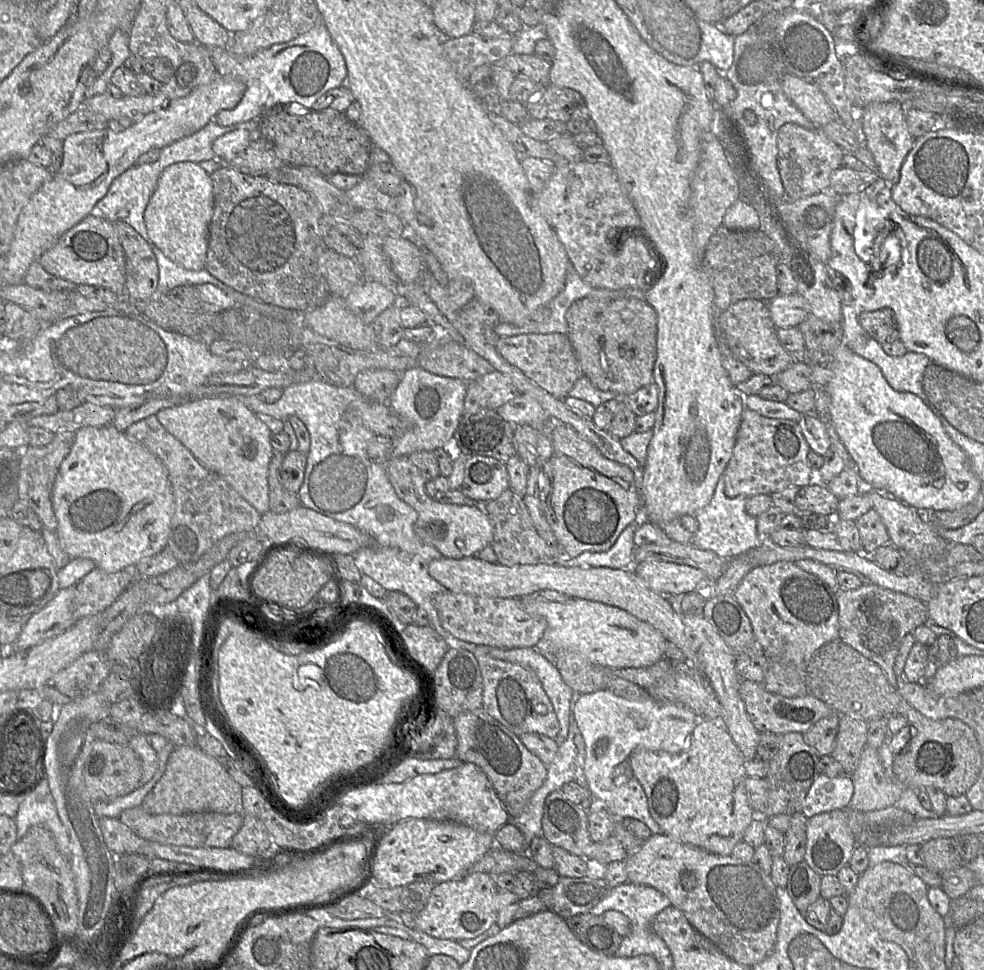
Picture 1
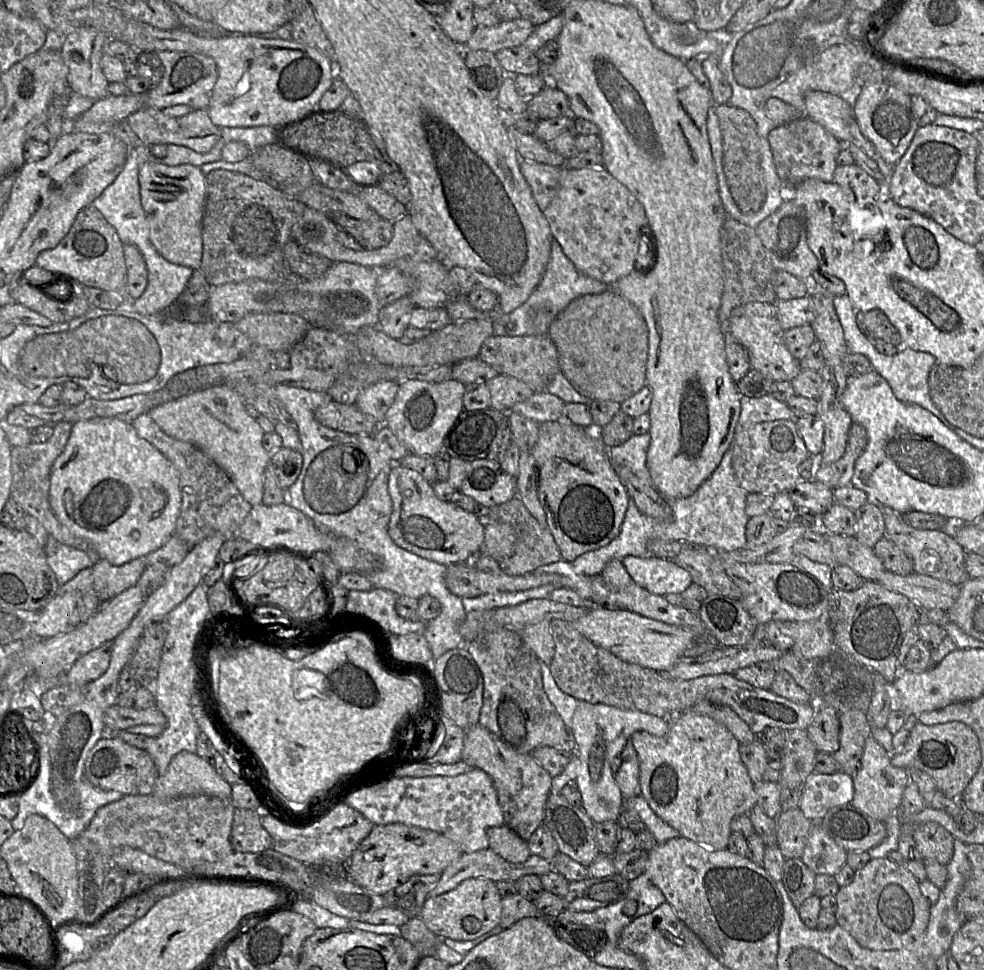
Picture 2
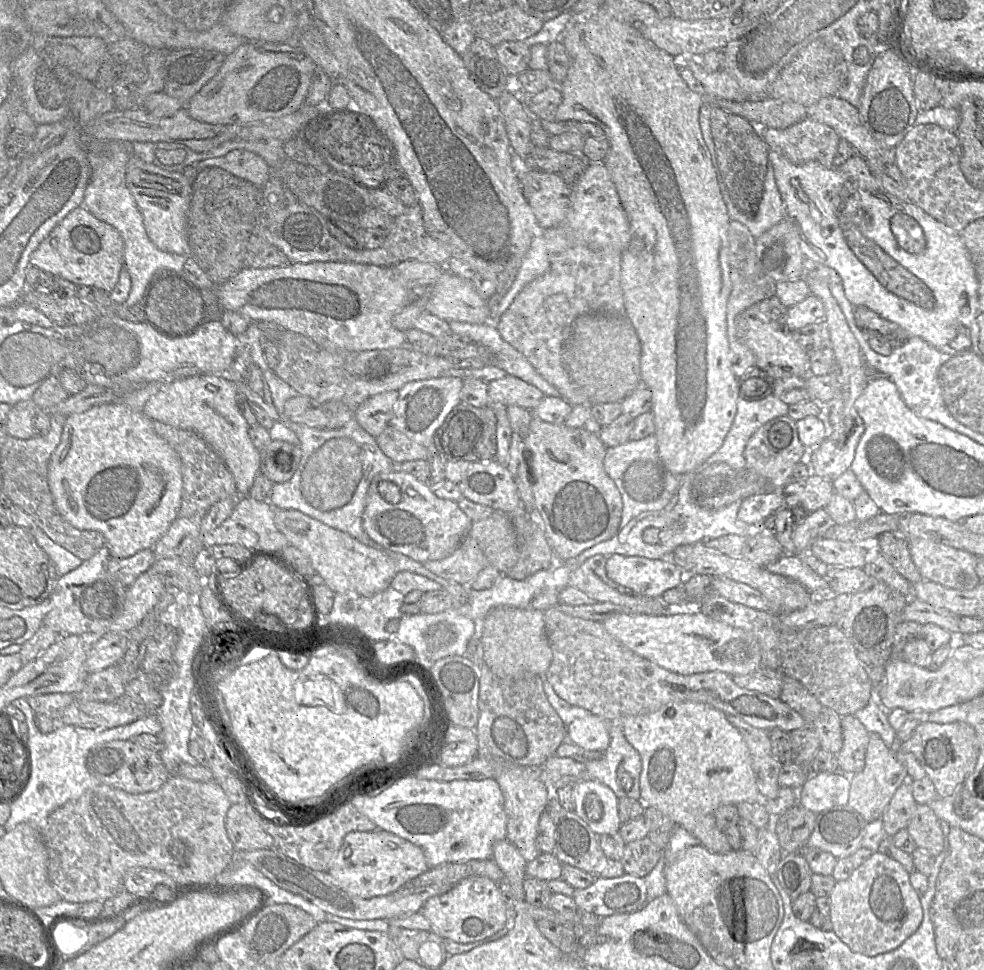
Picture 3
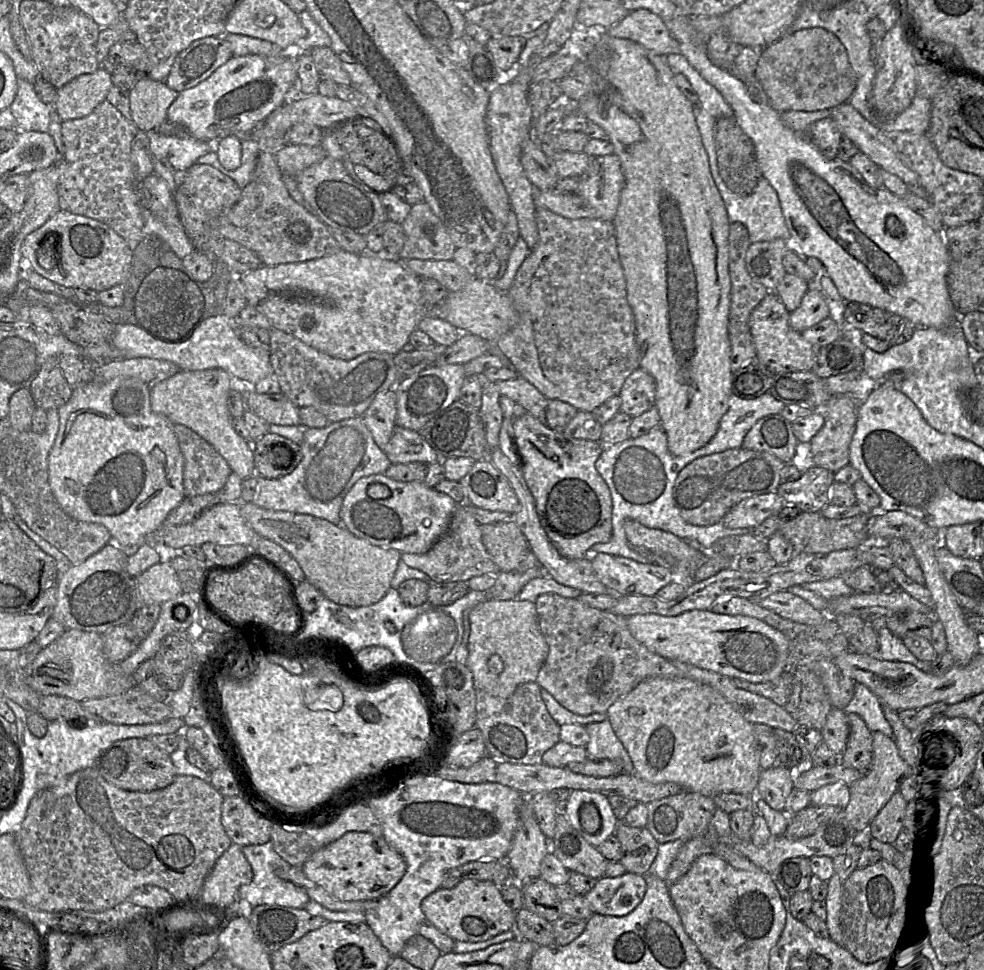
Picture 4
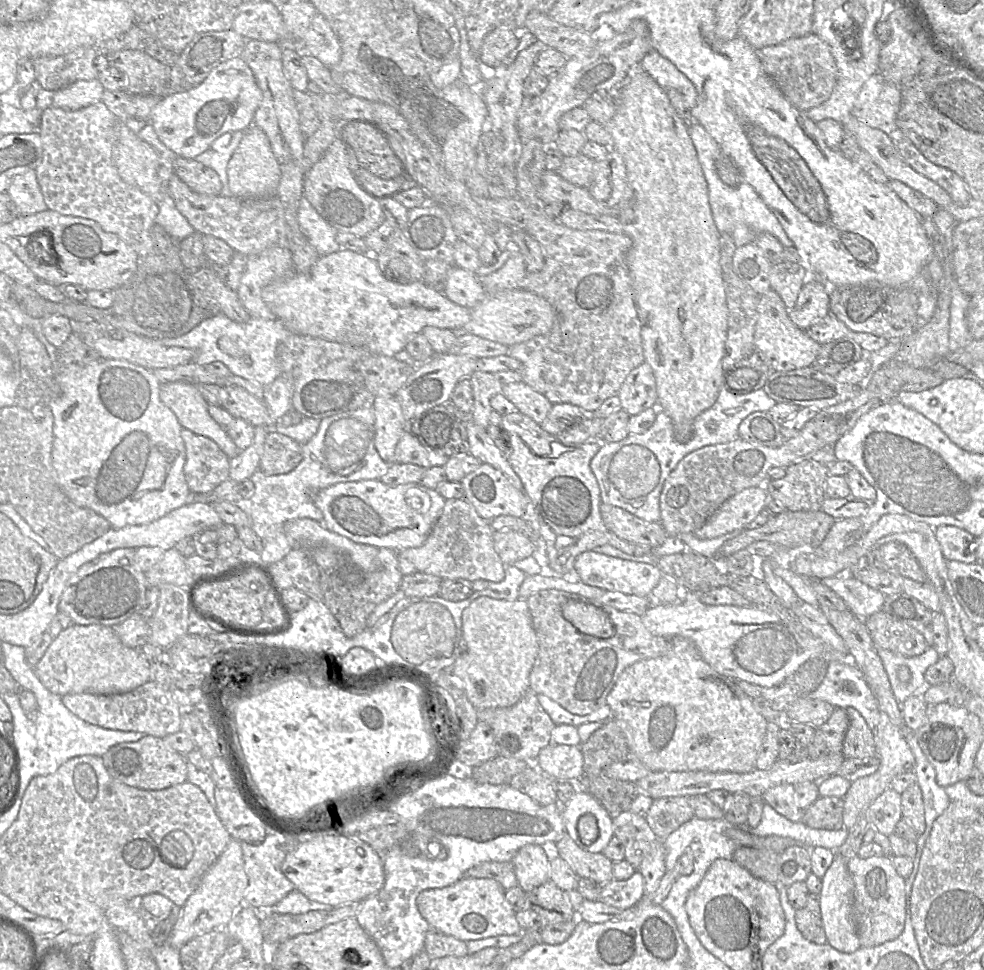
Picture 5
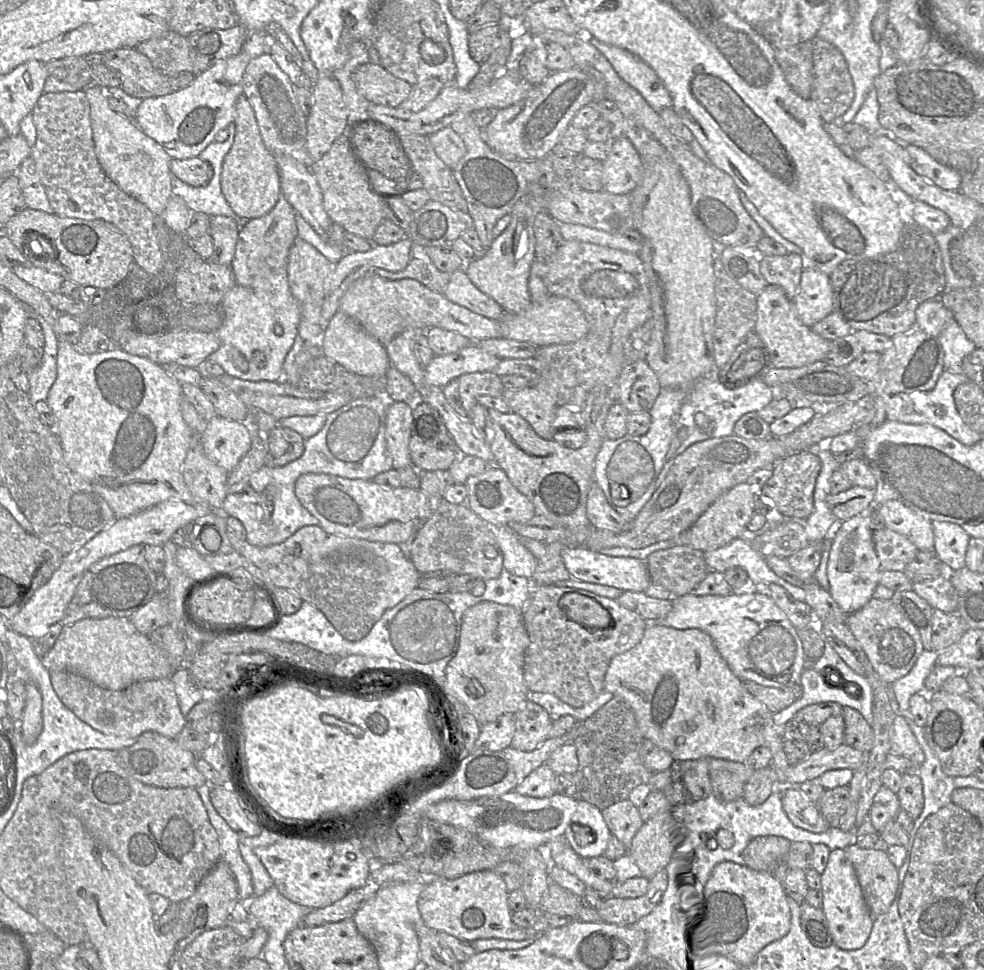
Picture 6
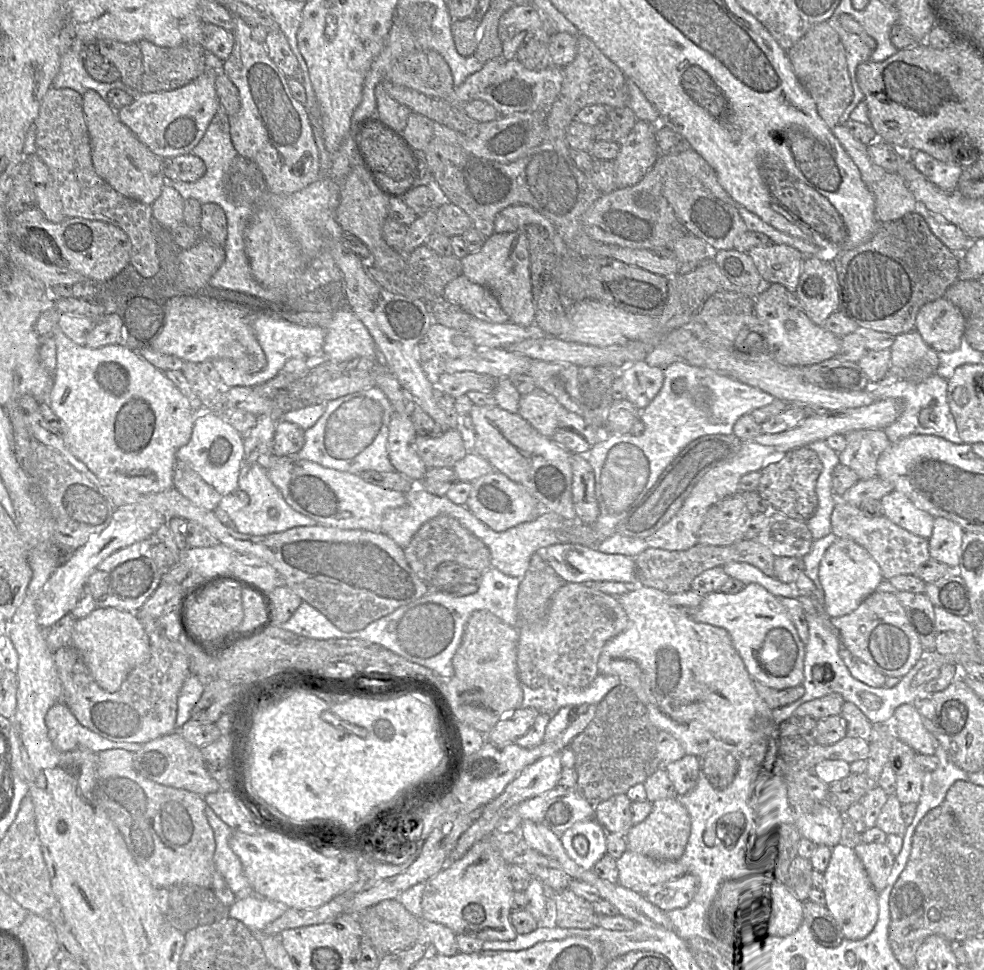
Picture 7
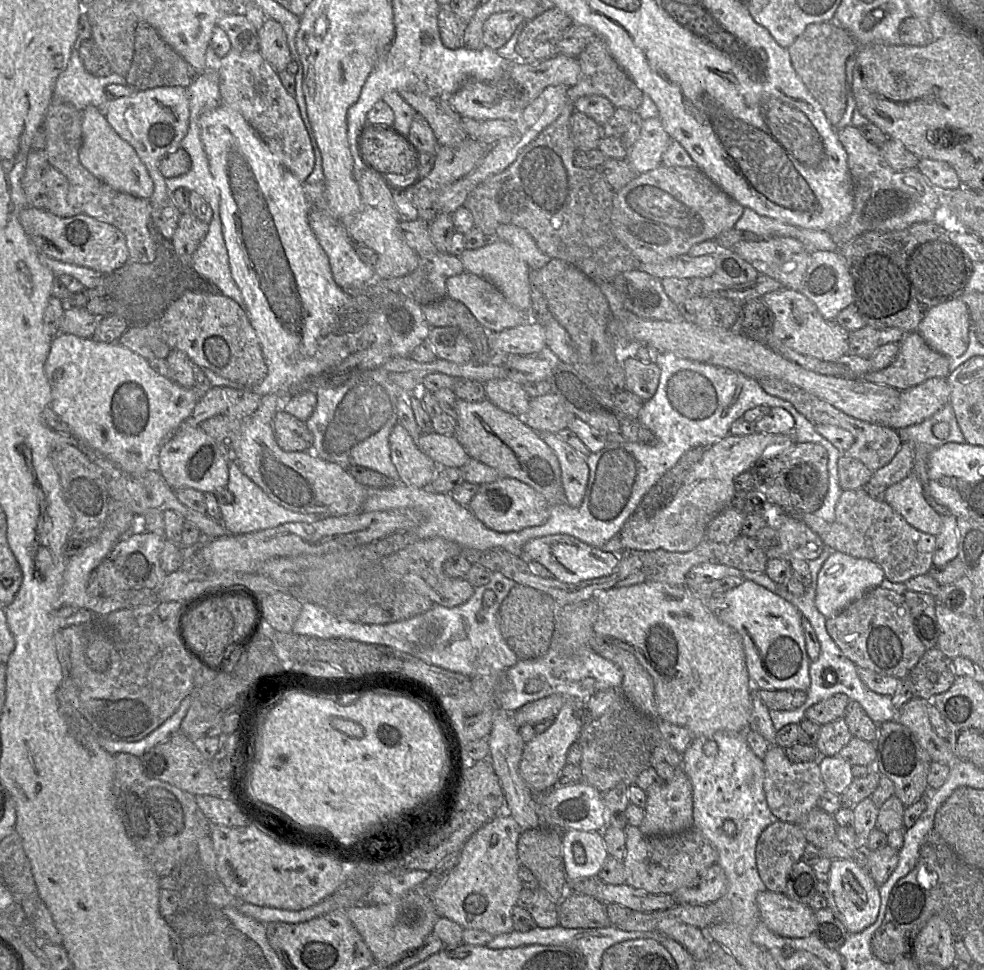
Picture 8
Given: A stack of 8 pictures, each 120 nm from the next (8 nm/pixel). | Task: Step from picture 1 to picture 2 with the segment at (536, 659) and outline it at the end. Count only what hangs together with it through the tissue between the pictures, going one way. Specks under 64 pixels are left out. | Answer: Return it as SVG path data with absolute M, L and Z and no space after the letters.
M539 660L544 692L562 718L569 736L571 736L572 717L579 700L562 692L555 683L550 666Z

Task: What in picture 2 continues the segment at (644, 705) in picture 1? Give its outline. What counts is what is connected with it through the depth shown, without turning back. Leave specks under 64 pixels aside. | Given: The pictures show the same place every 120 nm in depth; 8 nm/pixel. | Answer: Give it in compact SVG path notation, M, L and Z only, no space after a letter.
M579 701L571 726L571 734L575 739L580 760L576 783L581 793L581 808L594 823L617 821L623 809L623 796L615 782L611 762L620 756L630 736L636 731L646 731L662 737L668 733L669 728L668 718Z

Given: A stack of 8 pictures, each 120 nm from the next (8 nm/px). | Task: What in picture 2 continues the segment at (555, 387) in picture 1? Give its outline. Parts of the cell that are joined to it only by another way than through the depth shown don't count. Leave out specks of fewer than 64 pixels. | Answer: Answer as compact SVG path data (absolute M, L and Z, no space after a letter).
M493 334L483 342L477 357L498 373L524 382L534 392L545 391L548 382L560 371L557 348L548 334L515 337Z

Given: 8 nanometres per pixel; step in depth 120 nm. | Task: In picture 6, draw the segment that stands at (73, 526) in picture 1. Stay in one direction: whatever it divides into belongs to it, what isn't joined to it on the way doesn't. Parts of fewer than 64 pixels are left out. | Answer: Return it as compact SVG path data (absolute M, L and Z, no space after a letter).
M58 339L58 344L57 378L48 393L46 402L55 415L54 432L61 444L64 461L67 466L84 481L89 483L93 490L105 499L116 518L131 516L169 500L178 500L192 505L200 513L200 516L212 512L212 508L207 503L200 503L192 495L185 484L182 474L183 463L194 433L182 417L181 401L183 400L183 393L181 384L168 374L161 365L153 363L147 358L131 355L118 347L109 351L84 354L69 342Z

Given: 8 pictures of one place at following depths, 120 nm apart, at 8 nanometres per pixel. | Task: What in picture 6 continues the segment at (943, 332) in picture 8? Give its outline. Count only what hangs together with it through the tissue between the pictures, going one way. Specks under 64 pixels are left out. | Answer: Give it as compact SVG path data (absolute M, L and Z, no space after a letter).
M939 299L928 300L916 309L915 328L933 337L938 337L953 319L952 311Z

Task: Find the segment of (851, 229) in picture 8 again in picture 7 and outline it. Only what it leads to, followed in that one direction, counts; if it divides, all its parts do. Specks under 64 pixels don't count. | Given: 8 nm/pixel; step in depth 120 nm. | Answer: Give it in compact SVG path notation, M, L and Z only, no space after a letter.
M839 123L832 128L832 133L858 167L863 182L873 194L875 199L875 216L879 223L889 223L919 210L918 202L902 177L897 173L889 173L873 163L868 154L868 146L855 139L846 126Z

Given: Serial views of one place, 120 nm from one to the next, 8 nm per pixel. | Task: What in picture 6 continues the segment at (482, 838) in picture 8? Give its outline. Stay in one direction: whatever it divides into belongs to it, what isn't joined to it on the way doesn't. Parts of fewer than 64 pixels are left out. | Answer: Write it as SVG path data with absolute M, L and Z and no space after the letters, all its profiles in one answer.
M493 871L472 872L455 879L430 878L419 894L418 909L424 923L435 932L445 932L460 940L506 939L521 941L541 938L546 931L519 928L512 921L508 890Z

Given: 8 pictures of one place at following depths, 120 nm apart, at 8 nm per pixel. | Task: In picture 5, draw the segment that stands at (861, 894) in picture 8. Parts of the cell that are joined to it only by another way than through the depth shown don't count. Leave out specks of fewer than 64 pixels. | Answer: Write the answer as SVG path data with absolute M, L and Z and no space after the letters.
M836 854L831 866L822 878L821 917L827 943L843 953L853 953L861 948L853 919L854 883L848 870L847 860Z

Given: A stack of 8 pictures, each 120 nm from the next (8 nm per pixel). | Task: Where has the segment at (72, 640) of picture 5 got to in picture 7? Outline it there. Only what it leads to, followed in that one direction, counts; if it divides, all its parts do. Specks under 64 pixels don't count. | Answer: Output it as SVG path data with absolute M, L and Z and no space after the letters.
M113 607L96 608L87 617L76 620L70 645L83 658L97 684L115 692L129 672L144 662L150 652L149 638L137 614Z

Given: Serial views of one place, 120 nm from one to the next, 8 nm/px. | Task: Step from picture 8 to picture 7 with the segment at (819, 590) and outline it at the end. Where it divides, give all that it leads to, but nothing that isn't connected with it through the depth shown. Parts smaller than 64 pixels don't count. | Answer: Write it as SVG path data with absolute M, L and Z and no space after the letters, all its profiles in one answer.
M837 538L825 552L819 568L826 614L832 618L851 613L877 590L883 579L878 563L866 549L853 540Z

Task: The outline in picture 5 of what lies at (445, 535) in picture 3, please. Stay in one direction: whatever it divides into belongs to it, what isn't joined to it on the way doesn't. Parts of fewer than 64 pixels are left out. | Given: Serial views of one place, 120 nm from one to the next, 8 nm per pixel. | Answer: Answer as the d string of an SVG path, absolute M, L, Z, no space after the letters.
M380 479L334 484L319 491L315 505L323 513L324 526L353 542L400 552L424 544L441 515L446 499L421 483L388 486Z

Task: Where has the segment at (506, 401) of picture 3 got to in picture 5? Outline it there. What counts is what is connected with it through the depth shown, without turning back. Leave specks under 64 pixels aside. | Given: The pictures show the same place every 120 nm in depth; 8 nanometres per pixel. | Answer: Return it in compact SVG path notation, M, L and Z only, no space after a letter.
M523 381L503 384L501 393L512 402L518 412L541 424L548 416L552 404L542 394L532 389Z

